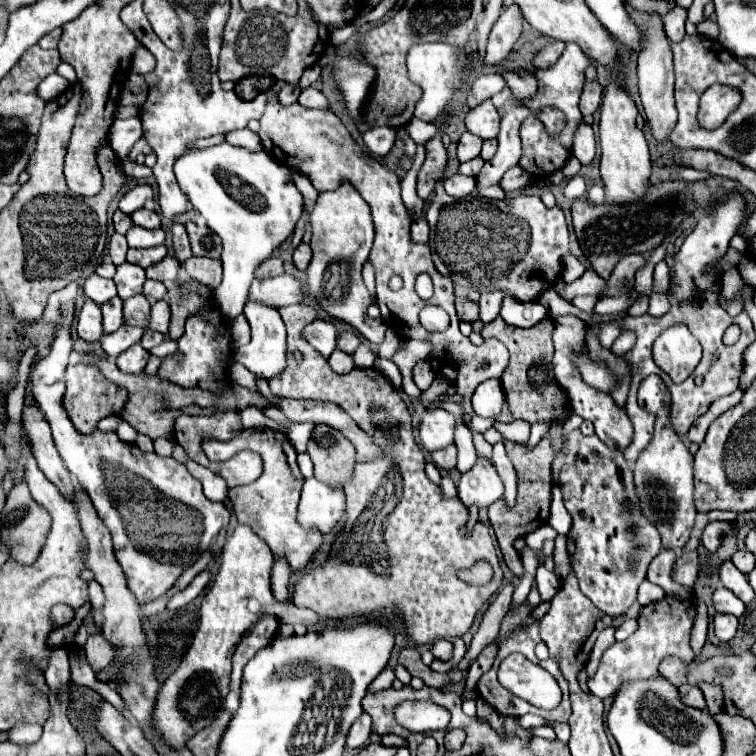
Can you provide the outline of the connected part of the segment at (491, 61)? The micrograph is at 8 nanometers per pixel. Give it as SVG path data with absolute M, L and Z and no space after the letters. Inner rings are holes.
M515 4L507 6L499 16L499 20L493 24L493 30L489 34L485 64L495 66L509 56L509 52L513 50L513 44L521 34L521 24L523 24L521 10Z

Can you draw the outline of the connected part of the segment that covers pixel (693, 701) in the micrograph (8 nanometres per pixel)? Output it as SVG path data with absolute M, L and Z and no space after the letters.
M683 684L679 686L679 698L681 702L685 702L687 706L693 706L693 708L705 708L705 698L703 698L703 692L697 688L697 686L691 686L691 684Z

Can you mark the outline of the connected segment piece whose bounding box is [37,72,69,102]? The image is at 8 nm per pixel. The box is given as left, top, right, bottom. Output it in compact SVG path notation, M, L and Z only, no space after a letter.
M55 72L55 74L49 74L45 80L41 80L41 84L37 86L37 92L45 102L49 102L55 96L59 96L67 86L69 86L69 82Z

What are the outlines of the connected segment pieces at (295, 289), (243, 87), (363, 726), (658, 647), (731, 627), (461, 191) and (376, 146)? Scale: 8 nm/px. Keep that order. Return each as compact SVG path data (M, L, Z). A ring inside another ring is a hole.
M281 274L275 278L265 278L265 280L253 280L251 290L249 290L249 302L259 302L269 308L283 308L289 304L301 302L303 296L303 286L299 280L293 276Z
M245 76L235 84L235 92L237 96L241 96L243 100L253 100L257 94L265 92L267 88L271 88L275 80L271 76Z
M361 714L359 716L359 720L351 726L351 730L349 730L349 734L347 734L347 748L361 748L361 746L365 746L365 742L367 742L367 738L371 736L371 732L369 732L369 724L371 724L371 716L369 714Z
M665 596L657 604L643 606L643 610L639 612L639 618L637 618L639 620L637 632L633 636L629 636L625 642L615 642L601 656L599 670L589 680L591 694L595 694L599 698L609 698L609 696L615 696L615 692L627 682L657 678L657 676L661 676L659 664L667 656L677 654L677 658L681 662L689 664L695 658L693 650L689 646L689 634L691 634L691 628L693 628L695 614L697 614L695 612L695 602L689 604L689 600L681 602L681 600L673 600L671 596Z
M715 614L713 626L715 626L717 638L721 642L729 642L735 636L737 628L739 628L739 620L735 616L731 616L731 614Z
M455 174L451 178L447 178L443 182L445 192L455 196L455 198L465 198L469 196L475 188L477 188L477 180L473 176L465 176L465 174Z
M375 126L375 128L371 128L371 130L365 132L367 150L371 150L371 154L375 154L375 156L387 156L389 150L393 148L395 140L397 140L397 128Z

